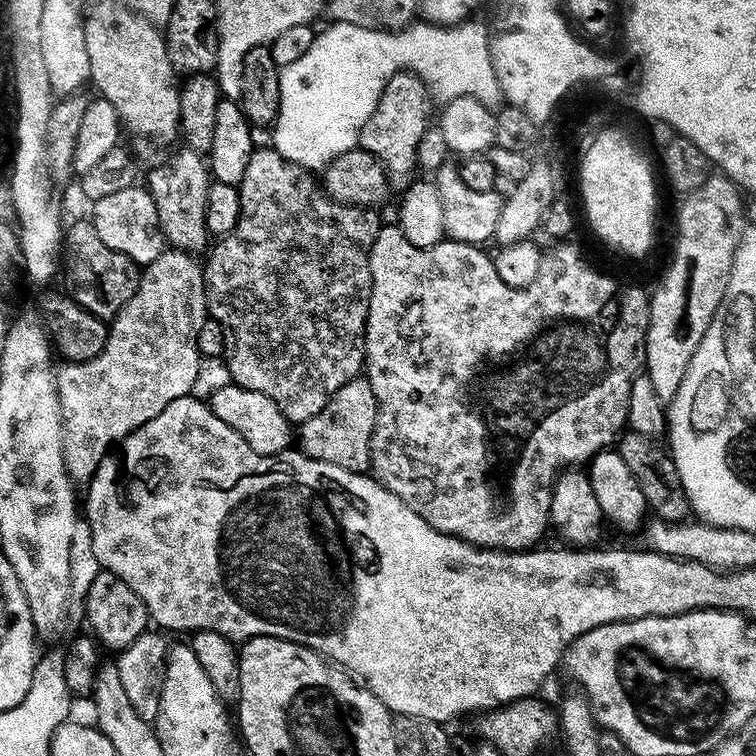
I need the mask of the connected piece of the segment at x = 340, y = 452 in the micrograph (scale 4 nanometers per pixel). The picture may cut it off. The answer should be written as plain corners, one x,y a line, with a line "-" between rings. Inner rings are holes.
364,378
358,379
351,387
346,387
343,392
334,399
317,417
313,417
312,421
299,425
296,434
296,444
301,453
311,459
320,459
329,463
341,466
345,470
355,473
367,473
369,466
369,444
370,437
374,432
375,421
375,404
372,401
370,384

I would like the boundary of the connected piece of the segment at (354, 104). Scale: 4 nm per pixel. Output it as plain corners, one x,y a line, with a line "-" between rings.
476,18
451,26
416,22
400,31
362,29
360,26
335,22
328,26
325,32
317,31
313,35
310,50
306,50
298,62
286,66
280,73
280,113
271,143
276,152
290,162
309,170
323,170
343,152
351,152
357,147
362,126
366,126
370,114
374,114
374,106
378,106
378,98
386,82
390,82
397,72
411,72
423,80
428,87
429,97
436,102
469,96
482,102
482,106
494,114
506,103
502,86
498,86
498,78
494,74
494,62
490,58
490,32

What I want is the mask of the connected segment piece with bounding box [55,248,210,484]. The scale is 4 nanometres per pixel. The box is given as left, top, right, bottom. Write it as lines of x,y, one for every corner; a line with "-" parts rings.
170,248
143,267
135,294
123,310
113,317
100,353
103,358
112,358
112,364
100,364
100,368
96,368
94,358
78,364
65,363
57,369
57,394
64,427
64,462
73,483
89,483
101,461
116,445
138,426
160,414
170,402
189,395
201,360
197,332
210,314
205,298
206,274
195,260
191,253

